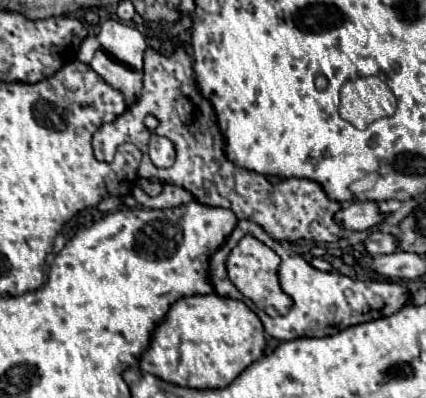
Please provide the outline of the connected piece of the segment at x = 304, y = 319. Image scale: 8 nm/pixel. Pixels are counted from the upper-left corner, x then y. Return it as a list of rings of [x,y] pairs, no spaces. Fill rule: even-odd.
[[[249,220],[237,222],[235,230],[231,232],[231,236],[227,236],[225,244],[211,256],[208,275],[215,288],[215,293],[219,296],[229,296],[229,298],[245,302],[259,316],[265,332],[277,340],[293,340],[293,338],[305,338],[305,336],[311,336],[311,338],[331,336],[331,334],[337,334],[349,326],[363,324],[363,322],[383,318],[383,316],[391,316],[397,310],[401,310],[409,300],[409,292],[397,282],[389,282],[389,280],[383,280],[383,282],[367,280],[367,282],[363,282],[363,280],[347,278],[347,276],[337,274],[337,272],[315,270],[299,254],[281,246],[277,240],[267,236],[263,228],[259,228],[257,224],[253,224]],[[247,234],[253,238],[259,238],[259,242],[269,246],[281,258],[281,266],[279,266],[281,288],[293,300],[293,306],[291,306],[287,316],[277,316],[277,318],[267,316],[263,310],[257,309],[249,299],[246,299],[228,278],[225,266],[227,256],[231,252],[231,248]],[[363,310],[365,310],[365,316],[363,316]]]

